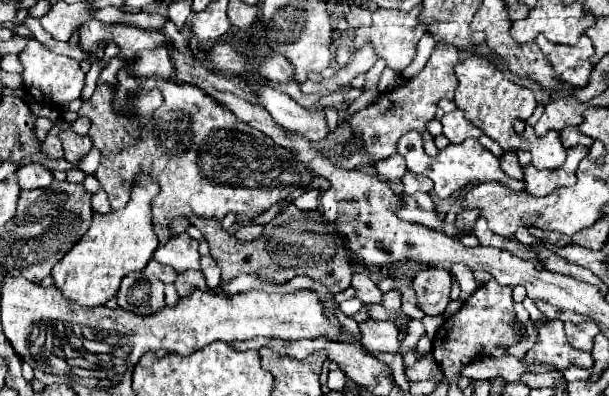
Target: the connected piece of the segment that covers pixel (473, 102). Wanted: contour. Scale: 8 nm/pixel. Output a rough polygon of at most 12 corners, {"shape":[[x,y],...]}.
{"shape":[[486,57],[454,67],[454,103],[504,151],[528,141],[514,119],[536,99]]}

